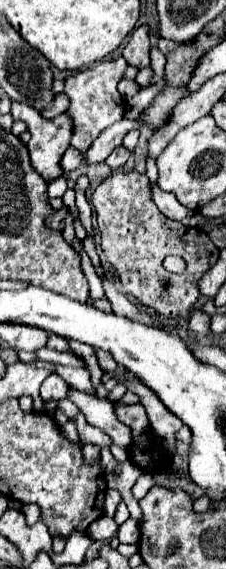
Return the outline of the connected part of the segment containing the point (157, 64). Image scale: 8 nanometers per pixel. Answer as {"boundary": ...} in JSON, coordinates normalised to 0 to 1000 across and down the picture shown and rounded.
{"boundary":[[[690,77],[673,81],[673,88],[664,88],[664,98],[673,98],[673,123],[690,127],[681,130],[681,141],[664,144],[664,148],[681,148],[681,144],[699,144],[717,134],[726,134],[726,116],[735,116],[735,98],[690,84]]]}

